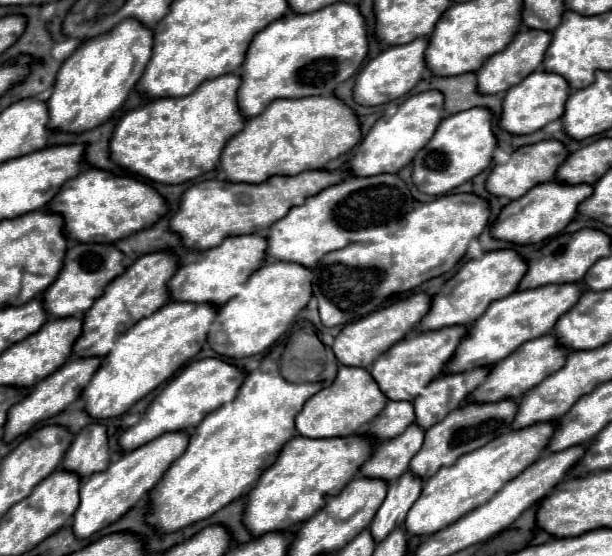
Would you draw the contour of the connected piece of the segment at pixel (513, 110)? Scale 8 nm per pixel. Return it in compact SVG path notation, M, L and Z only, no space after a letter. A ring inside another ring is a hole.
M534 71L530 73L522 83L510 87L504 95L502 103L502 117L500 117L500 127L514 133L514 135L524 135L524 133L534 133L548 125L550 121L556 121L562 117L562 105L566 105L566 97L570 95L570 85L558 77L558 73L546 73L546 71Z

